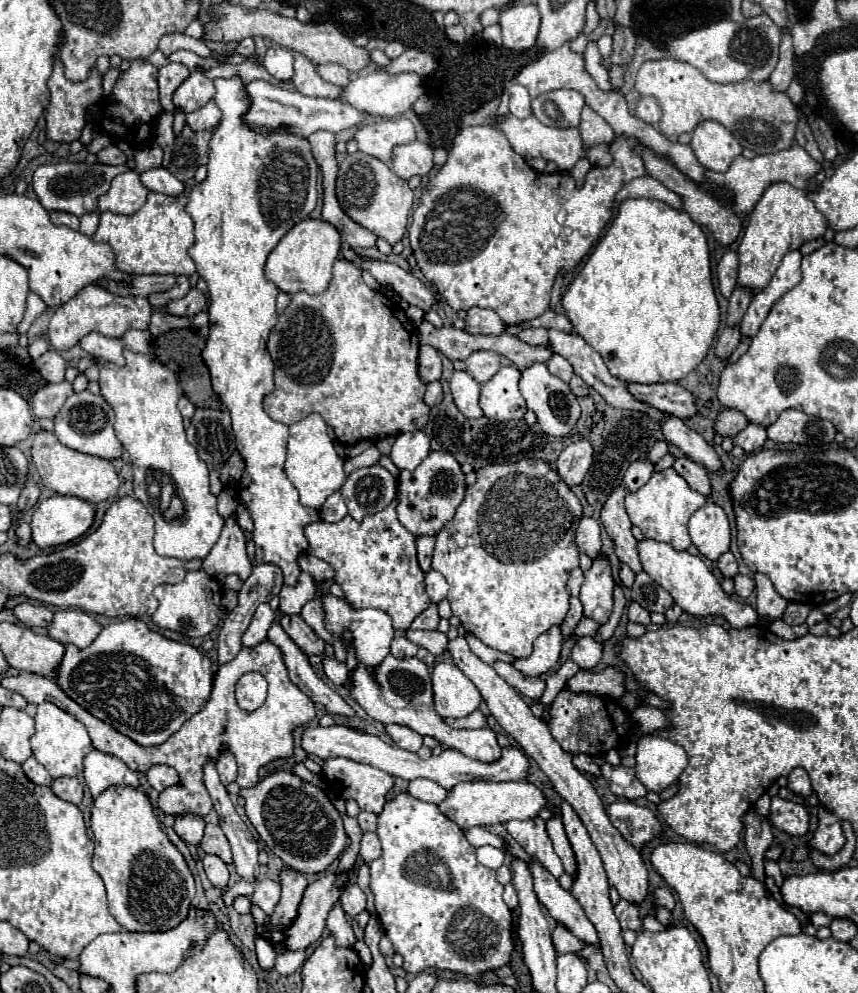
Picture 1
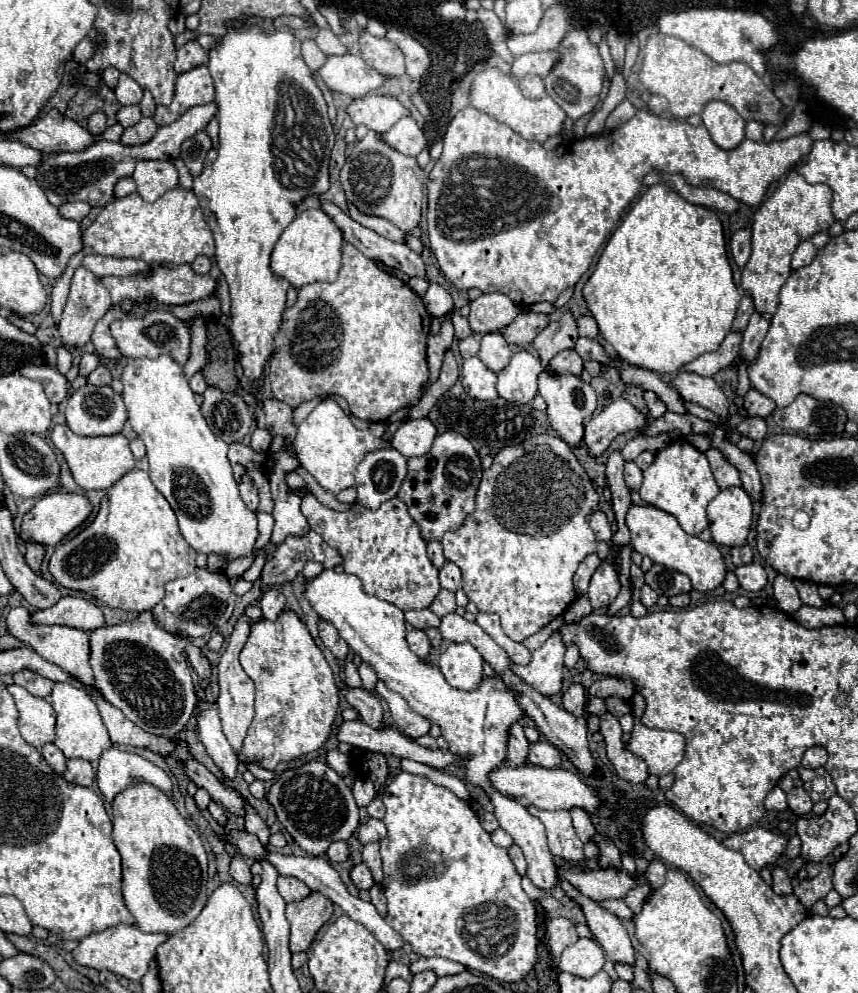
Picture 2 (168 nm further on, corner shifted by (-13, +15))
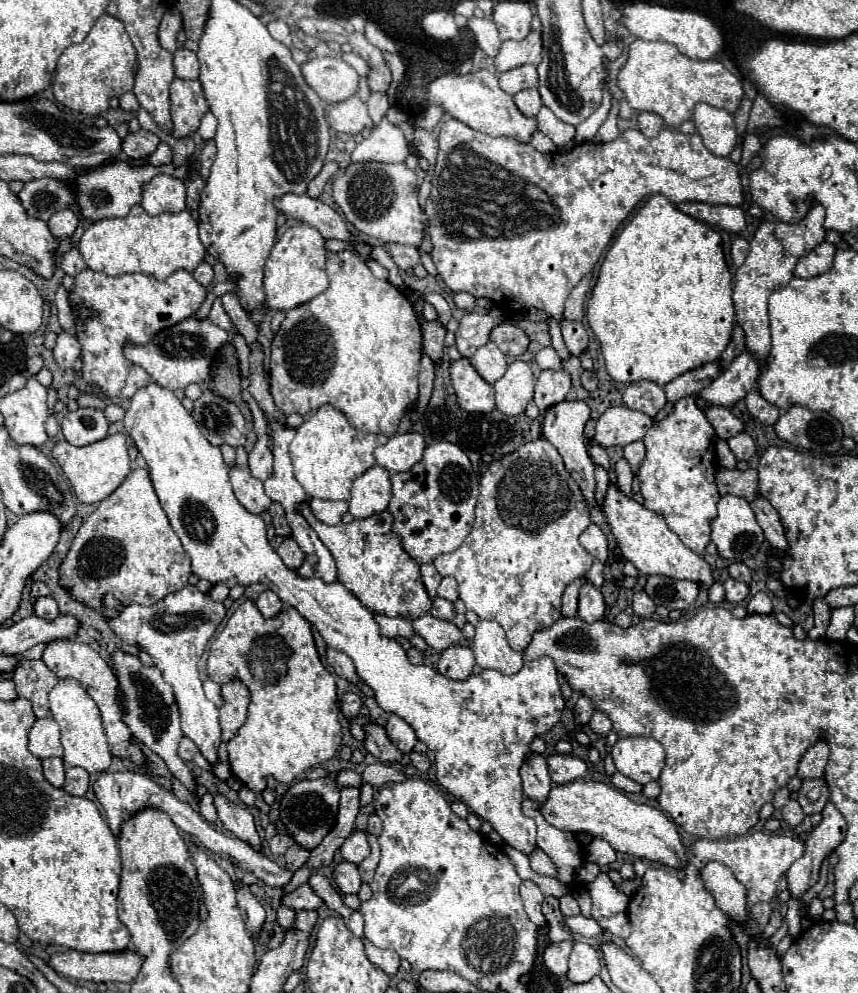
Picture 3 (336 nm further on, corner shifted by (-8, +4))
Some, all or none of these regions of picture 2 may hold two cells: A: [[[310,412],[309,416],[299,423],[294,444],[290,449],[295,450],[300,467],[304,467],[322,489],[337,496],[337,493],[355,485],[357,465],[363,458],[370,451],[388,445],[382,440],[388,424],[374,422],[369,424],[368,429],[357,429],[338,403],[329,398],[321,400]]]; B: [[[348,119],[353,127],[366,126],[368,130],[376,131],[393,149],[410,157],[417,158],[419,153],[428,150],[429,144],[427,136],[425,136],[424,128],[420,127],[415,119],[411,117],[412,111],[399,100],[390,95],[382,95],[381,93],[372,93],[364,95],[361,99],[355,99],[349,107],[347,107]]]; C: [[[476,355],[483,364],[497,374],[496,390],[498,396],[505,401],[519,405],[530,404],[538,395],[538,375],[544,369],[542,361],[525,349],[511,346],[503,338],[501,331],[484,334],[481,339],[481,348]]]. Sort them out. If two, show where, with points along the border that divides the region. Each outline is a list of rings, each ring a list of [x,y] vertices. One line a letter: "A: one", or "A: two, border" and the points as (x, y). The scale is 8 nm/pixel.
A: one
B: two, border (410, 116), (401, 117), (385, 132), (380, 134)
C: two, border (517, 349), (506, 365), (496, 373)

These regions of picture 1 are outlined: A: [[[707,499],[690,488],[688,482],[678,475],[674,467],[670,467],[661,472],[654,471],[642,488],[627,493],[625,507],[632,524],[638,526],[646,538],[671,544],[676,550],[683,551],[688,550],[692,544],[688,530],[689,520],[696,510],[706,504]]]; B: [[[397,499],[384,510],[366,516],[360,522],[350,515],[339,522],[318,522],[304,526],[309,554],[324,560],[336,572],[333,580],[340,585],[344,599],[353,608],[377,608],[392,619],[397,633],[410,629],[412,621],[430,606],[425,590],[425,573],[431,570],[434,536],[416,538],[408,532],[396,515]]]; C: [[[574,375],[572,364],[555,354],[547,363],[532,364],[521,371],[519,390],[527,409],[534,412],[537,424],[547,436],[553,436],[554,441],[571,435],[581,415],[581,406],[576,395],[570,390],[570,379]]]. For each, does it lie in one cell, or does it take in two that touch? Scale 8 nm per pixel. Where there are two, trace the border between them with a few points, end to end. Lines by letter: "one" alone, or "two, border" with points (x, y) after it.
A: one
B: two, border (417, 538), (416, 558), (419, 567), (424, 573)
C: two, border (547, 363), (547, 370), (551, 374), (568, 383)

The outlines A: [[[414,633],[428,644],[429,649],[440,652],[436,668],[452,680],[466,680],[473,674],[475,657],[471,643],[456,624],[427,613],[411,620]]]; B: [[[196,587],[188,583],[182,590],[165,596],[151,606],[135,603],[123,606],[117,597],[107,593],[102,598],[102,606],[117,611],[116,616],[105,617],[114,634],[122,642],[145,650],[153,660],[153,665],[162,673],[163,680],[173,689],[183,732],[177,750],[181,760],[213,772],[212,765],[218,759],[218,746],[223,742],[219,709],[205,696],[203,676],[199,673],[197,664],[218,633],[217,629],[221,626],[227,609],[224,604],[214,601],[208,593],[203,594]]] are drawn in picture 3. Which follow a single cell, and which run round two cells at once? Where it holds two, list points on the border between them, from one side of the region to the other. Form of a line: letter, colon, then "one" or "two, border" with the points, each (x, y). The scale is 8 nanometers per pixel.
A: two, border (470, 646), (457, 643), (446, 647), (440, 652)
B: two, border (183, 735), (196, 746), (201, 755), (211, 765)

